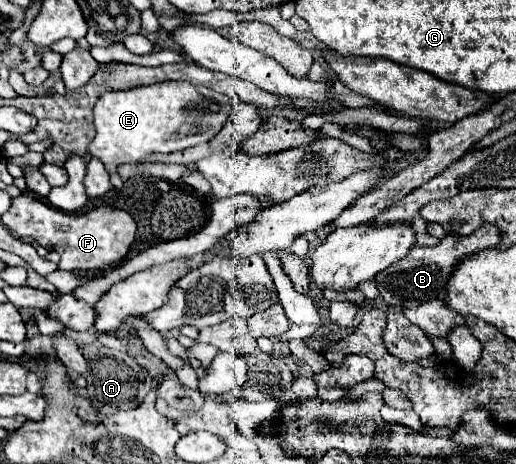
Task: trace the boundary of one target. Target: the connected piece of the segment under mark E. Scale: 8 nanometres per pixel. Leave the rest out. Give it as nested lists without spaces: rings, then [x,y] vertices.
[[[162,82],[130,90],[110,90],[94,106],[96,136],[88,154],[100,158],[104,166],[140,162],[150,152],[178,152],[214,138],[232,116],[236,102],[212,88],[188,82]]]

